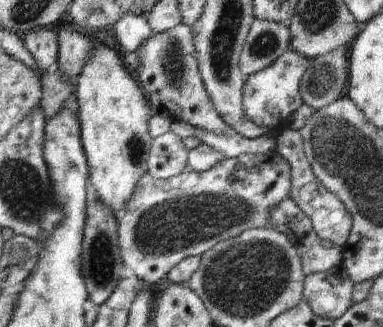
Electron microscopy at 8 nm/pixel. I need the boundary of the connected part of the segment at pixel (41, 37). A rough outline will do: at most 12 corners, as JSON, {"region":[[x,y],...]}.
{"region":[[40,27],[21,36],[42,72],[55,68],[57,32]]}

